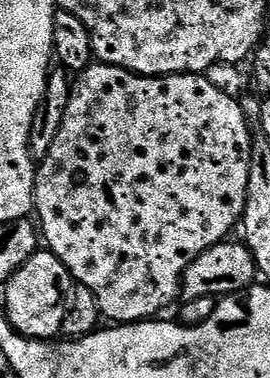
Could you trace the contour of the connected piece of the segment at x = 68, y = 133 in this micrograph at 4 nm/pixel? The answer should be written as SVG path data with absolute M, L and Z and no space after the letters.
M91 64L91 65L90 65L90 67L89 67L89 68L88 68L88 69L87 69L87 70L84 70L84 71L81 71L81 73L79 73L79 74L78 74L78 75L77 75L77 78L76 78L76 81L75 81L75 82L74 82L74 83L73 83L73 86L72 86L72 89L71 89L71 91L70 91L70 99L69 99L69 100L68 100L68 112L64 112L64 120L63 120L63 121L62 121L62 123L61 123L61 124L60 124L60 132L56 132L56 140L52 140L52 148L48 148L48 156L44 156L44 160L43 160L43 161L42 161L42 162L39 162L39 163L37 163L37 166L36 166L36 173L35 173L35 176L34 176L34 210L35 210L35 211L36 211L36 222L37 222L37 225L38 225L38 226L39 226L39 227L40 227L40 234L41 234L41 237L42 237L42 238L43 238L43 239L44 239L44 242L45 242L45 245L46 245L46 246L47 246L47 247L48 247L48 249L50 249L50 250L51 250L51 251L52 251L52 253L54 253L54 254L55 254L55 256L56 256L56 257L58 257L58 258L59 258L59 259L60 259L60 260L61 260L61 261L62 261L62 263L64 263L64 264L65 264L65 265L66 265L66 266L67 266L67 267L68 267L68 269L70 269L70 274L71 274L71 276L73 276L73 278L74 278L74 280L75 280L75 283L77 283L77 285L79 285L79 286L86 286L86 287L88 287L88 288L89 288L89 289L90 289L90 290L91 290L91 292L92 292L92 293L94 293L94 295L95 295L95 297L96 297L96 298L97 298L97 299L98 299L98 307L99 307L99 309L100 309L100 310L101 310L101 317L102 317L102 318L103 318L103 319L106 319L106 320L108 320L108 318L111 318L111 320L112 320L112 321L111 321L111 323L114 323L114 324L133 324L133 323L135 323L135 322L144 322L144 321L147 321L147 320L154 320L154 319L157 319L157 318L158 318L158 317L159 317L159 315L161 315L161 314L158 314L158 313L160 313L160 312L161 312L161 310L166 310L166 309L168 309L168 308L169 308L169 306L170 306L170 305L172 305L172 304L173 304L173 302L174 302L174 301L175 301L175 303L177 303L177 302L178 302L178 301L179 301L179 298L180 298L180 295L181 295L181 292L182 292L182 274L183 274L183 272L184 272L184 271L185 271L185 270L186 270L186 269L187 269L187 268L188 268L188 266L189 266L189 265L190 265L190 264L192 264L192 262L193 262L193 261L194 261L194 260L196 260L196 258L197 258L197 257L198 257L198 256L200 256L200 255L201 255L201 254L203 254L203 252L205 252L205 250L207 250L207 249L208 249L208 248L212 248L212 247L213 247L213 246L215 246L215 245L216 245L216 244L220 244L220 243L221 243L221 242L225 242L225 241L227 241L227 239L229 239L229 238L230 238L230 237L231 237L231 235L233 235L233 234L230 234L230 233L232 233L232 232L233 232L233 230L234 230L234 226L235 226L235 230L236 230L236 227L237 227L237 226L238 226L238 225L239 225L239 223L241 223L241 220L242 220L242 213L244 213L244 212L245 212L245 211L246 211L246 197L247 197L247 196L248 196L248 184L249 184L249 180L250 180L250 157L251 157L251 156L252 156L252 154L253 154L253 152L254 152L254 138L253 138L253 137L252 137L252 131L251 131L251 129L250 129L250 125L248 125L248 123L247 123L247 122L246 122L246 117L245 117L245 116L244 116L244 112L243 112L243 111L242 111L242 104L241 104L241 101L239 101L239 99L236 99L236 98L233 98L233 97L232 97L232 96L228 96L228 95L225 95L225 94L224 94L224 92L222 92L222 91L221 91L221 90L219 90L219 88L216 88L216 86L215 86L215 85L213 85L213 84L211 84L211 83L210 83L210 82L209 82L209 80L208 80L208 79L207 79L207 78L206 78L206 77L205 77L205 76L203 76L203 75L200 75L200 74L167 74L167 75L165 75L165 76L147 76L147 75L145 75L145 74L133 74L133 72L131 72L131 70L125 70L125 69L124 69L124 68L120 68L120 67L119 67L119 66L108 66L108 65L105 65L105 64Z

